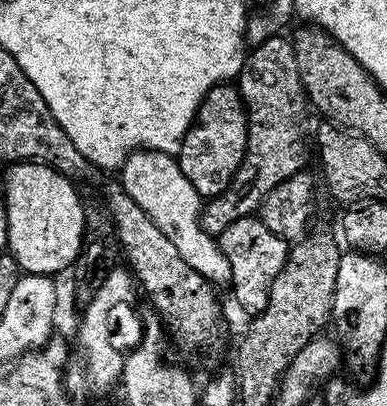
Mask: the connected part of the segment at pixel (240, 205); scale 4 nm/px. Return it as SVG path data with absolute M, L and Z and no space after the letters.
M283 34L271 35L265 43L257 43L247 52L244 67L238 76L240 97L244 100L244 108L248 110L248 144L242 165L238 173L234 173L232 184L221 195L207 200L202 207L202 218L206 233L218 237L227 227L234 225L247 215L256 215L260 210L266 193L274 189L274 185L282 185L294 173L305 170L304 163L304 107L306 96L302 77L298 69L296 55L292 52L292 40Z

